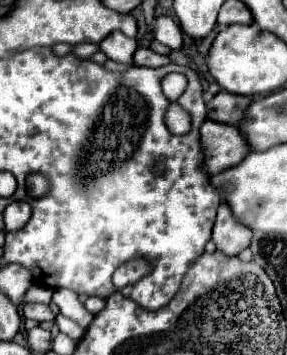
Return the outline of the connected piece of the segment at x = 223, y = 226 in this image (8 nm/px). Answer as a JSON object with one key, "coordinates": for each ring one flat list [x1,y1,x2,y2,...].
{"coordinates":[[221,204,217,210,217,220,215,220,213,238,211,238,217,250,223,252,225,256,237,256,241,250,245,250,251,244,251,236,253,232,249,228,233,220,229,206]]}

